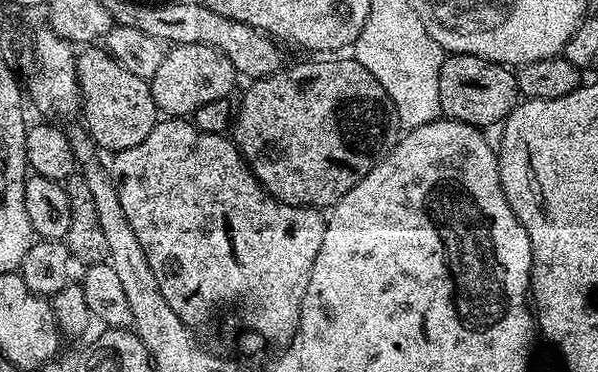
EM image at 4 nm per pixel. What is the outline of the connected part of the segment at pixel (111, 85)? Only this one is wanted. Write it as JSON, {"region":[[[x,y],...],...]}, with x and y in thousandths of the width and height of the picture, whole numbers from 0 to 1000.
{"region":[[[140,124],[127,145],[125,194],[132,210],[135,320],[162,398],[181,411],[222,401],[268,328],[269,301],[256,272],[251,220],[216,196],[171,124]]]}

